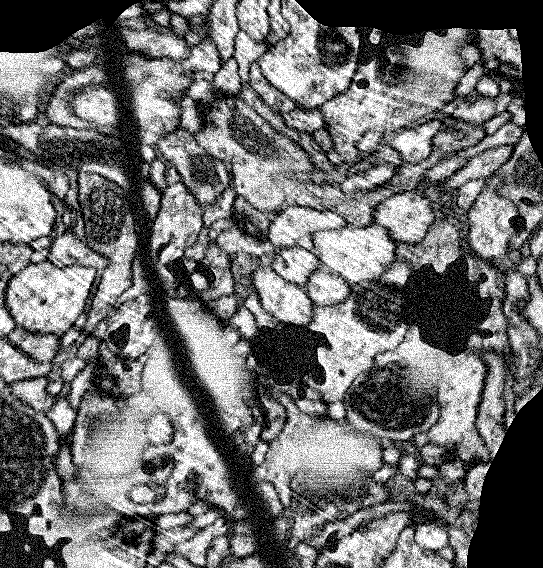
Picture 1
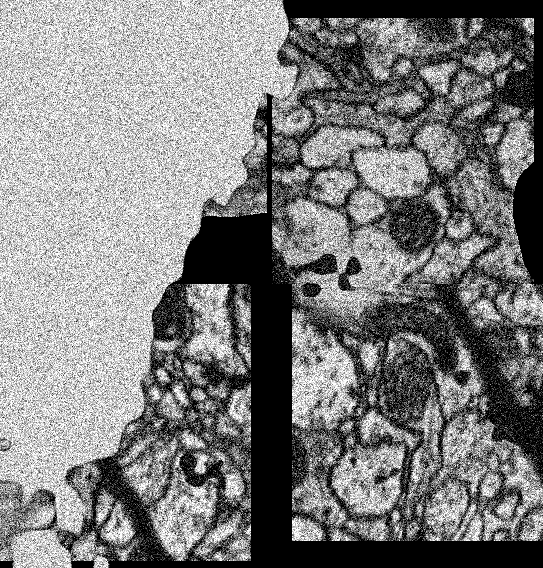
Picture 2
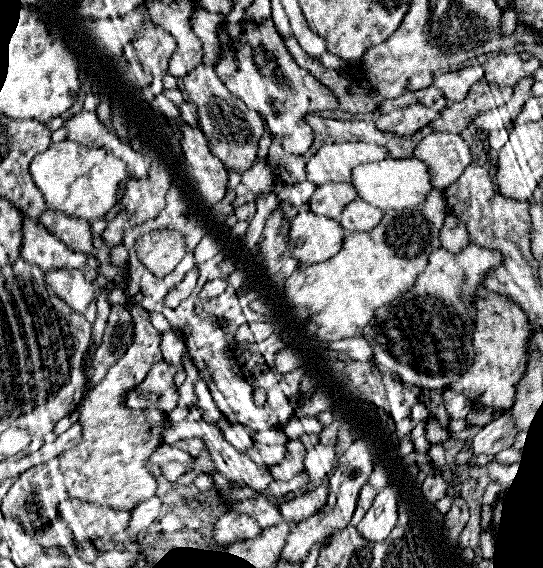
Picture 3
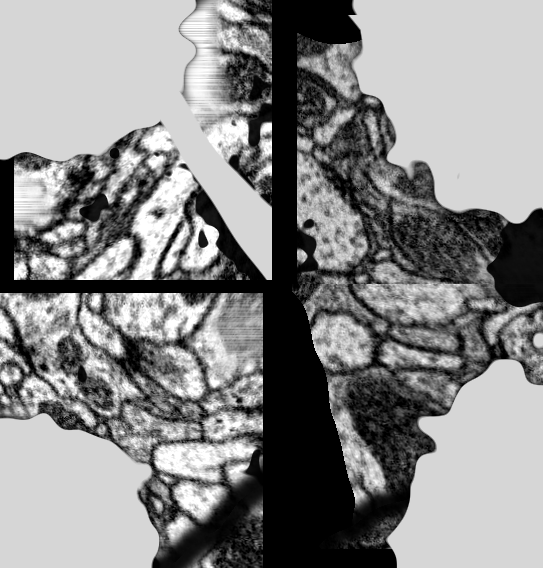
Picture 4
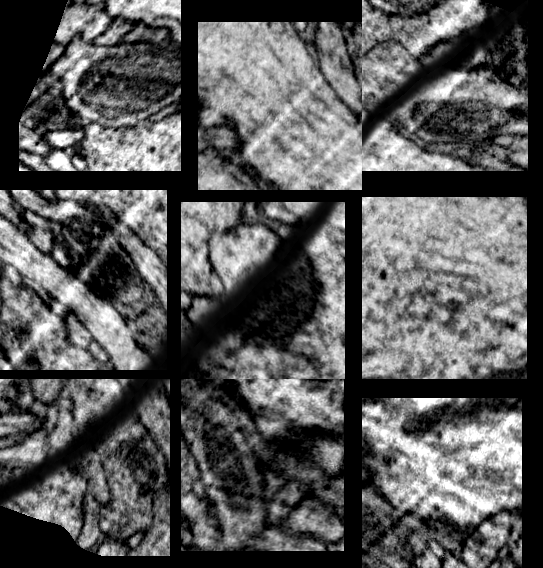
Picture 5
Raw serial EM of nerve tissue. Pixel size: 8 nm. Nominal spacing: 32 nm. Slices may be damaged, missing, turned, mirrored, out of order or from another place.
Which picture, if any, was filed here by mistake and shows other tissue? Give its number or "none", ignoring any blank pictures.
5

